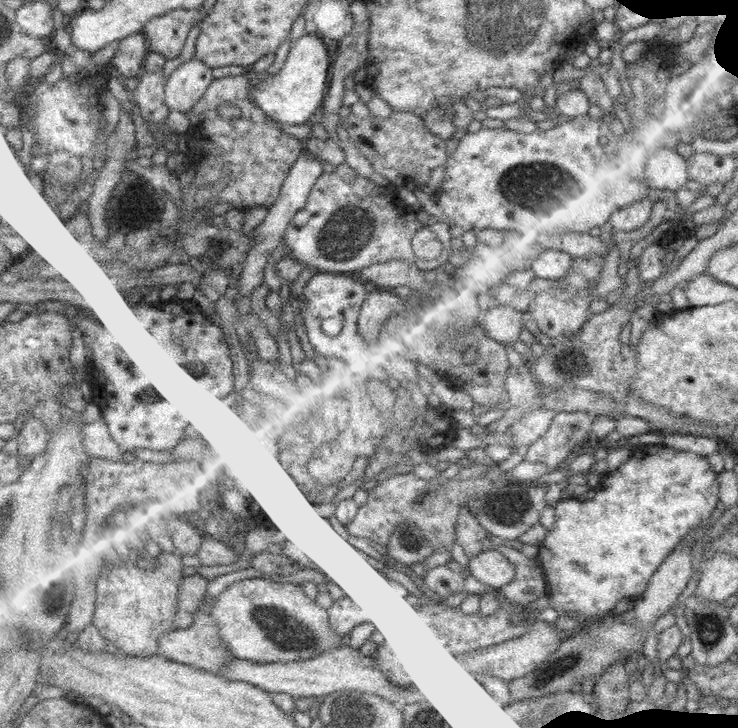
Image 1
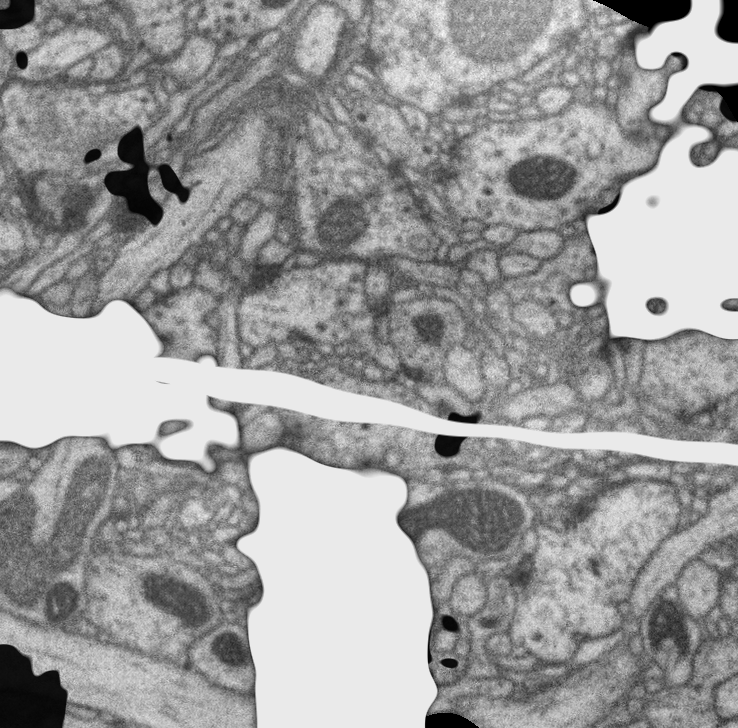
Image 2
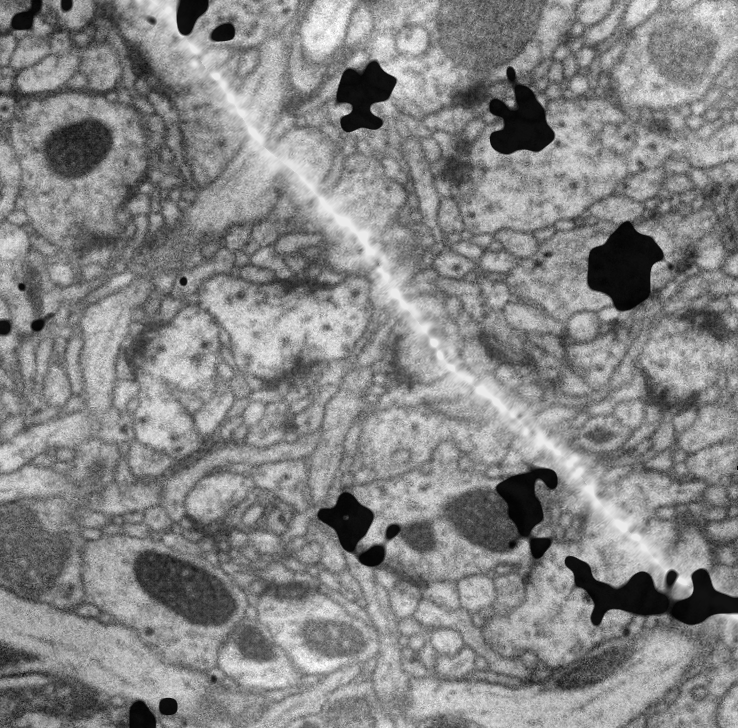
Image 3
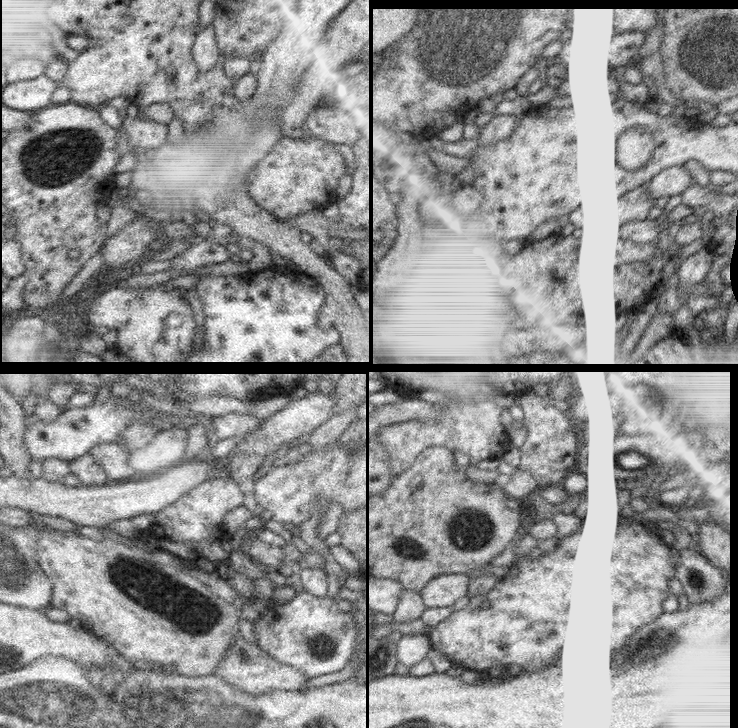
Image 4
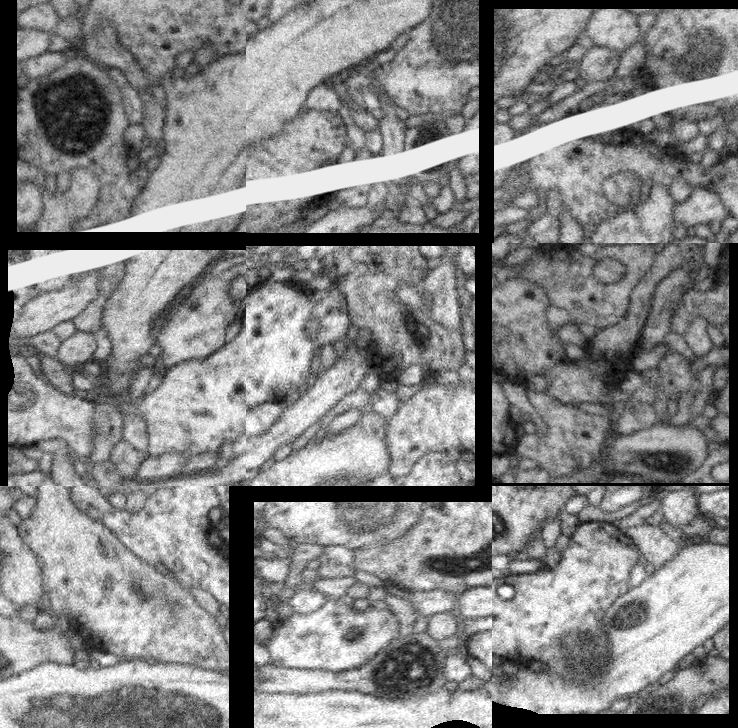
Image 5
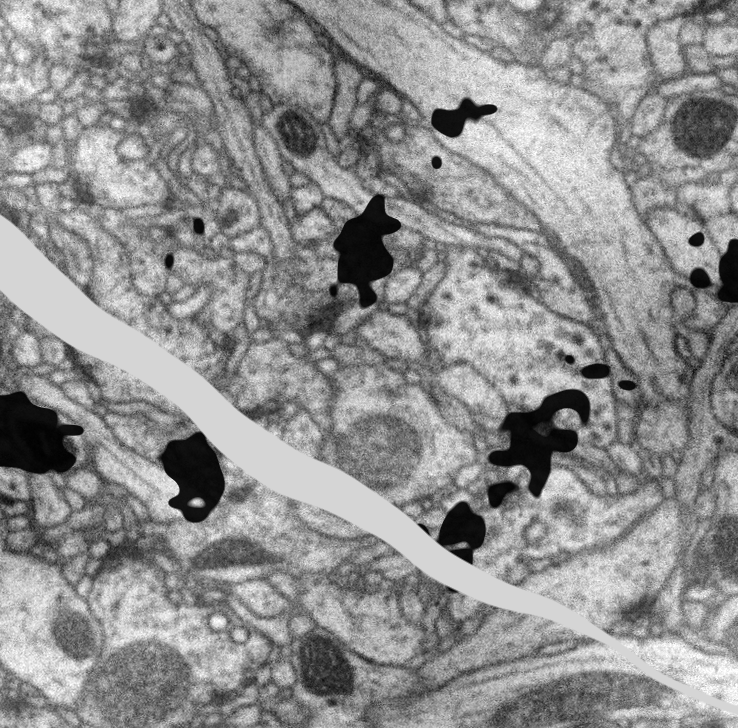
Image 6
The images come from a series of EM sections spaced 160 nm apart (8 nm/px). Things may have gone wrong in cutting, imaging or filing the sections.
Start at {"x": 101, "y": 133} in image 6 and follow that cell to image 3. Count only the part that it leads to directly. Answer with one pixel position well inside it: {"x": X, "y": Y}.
{"x": 617, "y": 209}

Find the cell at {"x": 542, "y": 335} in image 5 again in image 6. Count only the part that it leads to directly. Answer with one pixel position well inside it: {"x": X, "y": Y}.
{"x": 226, "y": 311}

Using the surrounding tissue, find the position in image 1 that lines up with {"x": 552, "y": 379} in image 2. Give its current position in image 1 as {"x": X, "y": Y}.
{"x": 567, "y": 373}

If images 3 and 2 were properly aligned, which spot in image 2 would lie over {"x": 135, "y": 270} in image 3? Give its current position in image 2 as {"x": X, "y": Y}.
{"x": 129, "y": 257}

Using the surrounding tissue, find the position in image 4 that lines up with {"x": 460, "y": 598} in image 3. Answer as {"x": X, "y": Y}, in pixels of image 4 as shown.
{"x": 427, "y": 598}

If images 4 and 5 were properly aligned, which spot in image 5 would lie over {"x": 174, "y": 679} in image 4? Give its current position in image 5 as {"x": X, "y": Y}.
{"x": 155, "y": 682}

